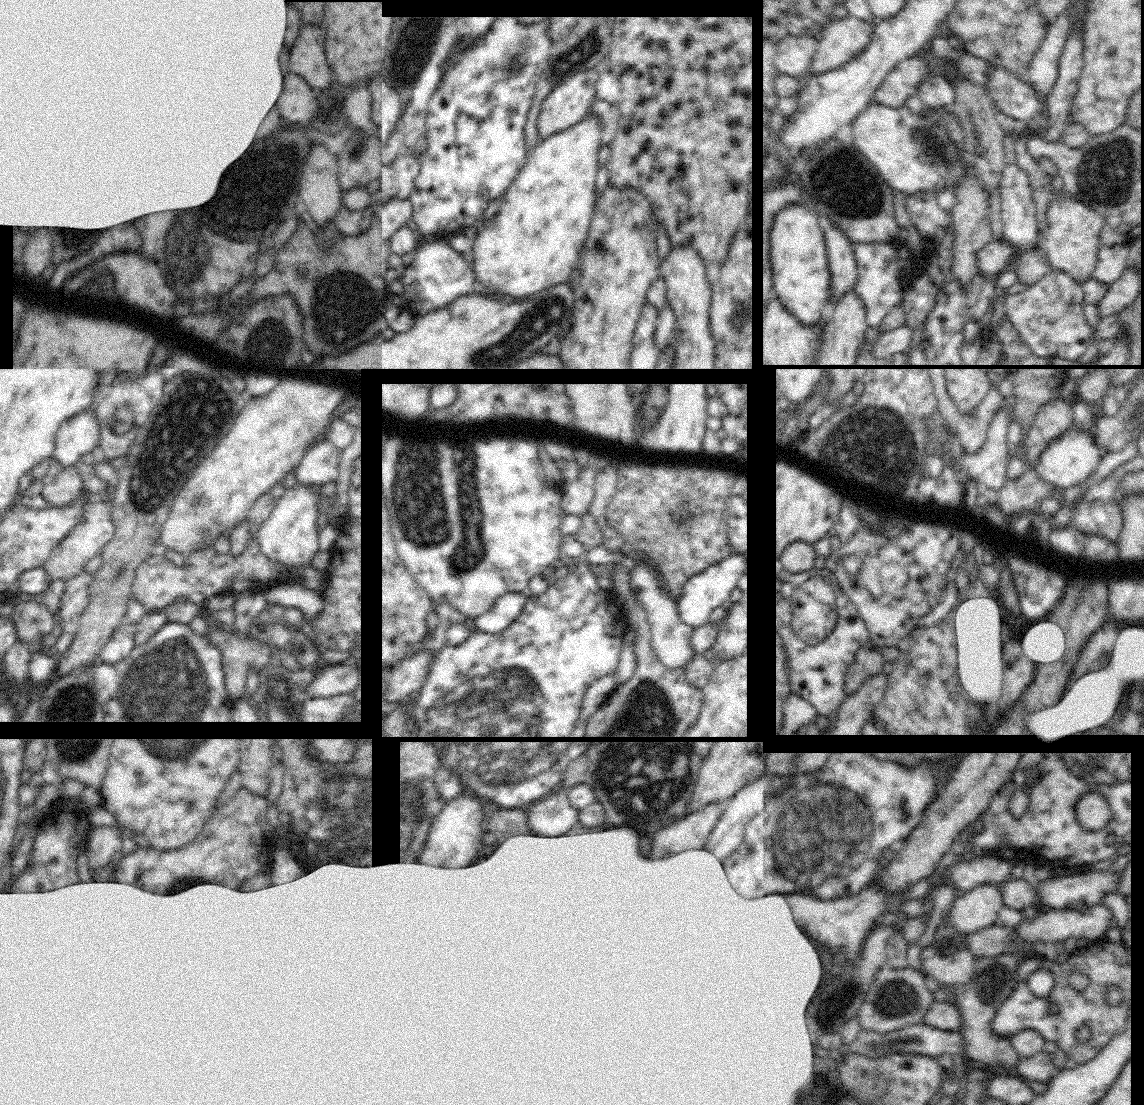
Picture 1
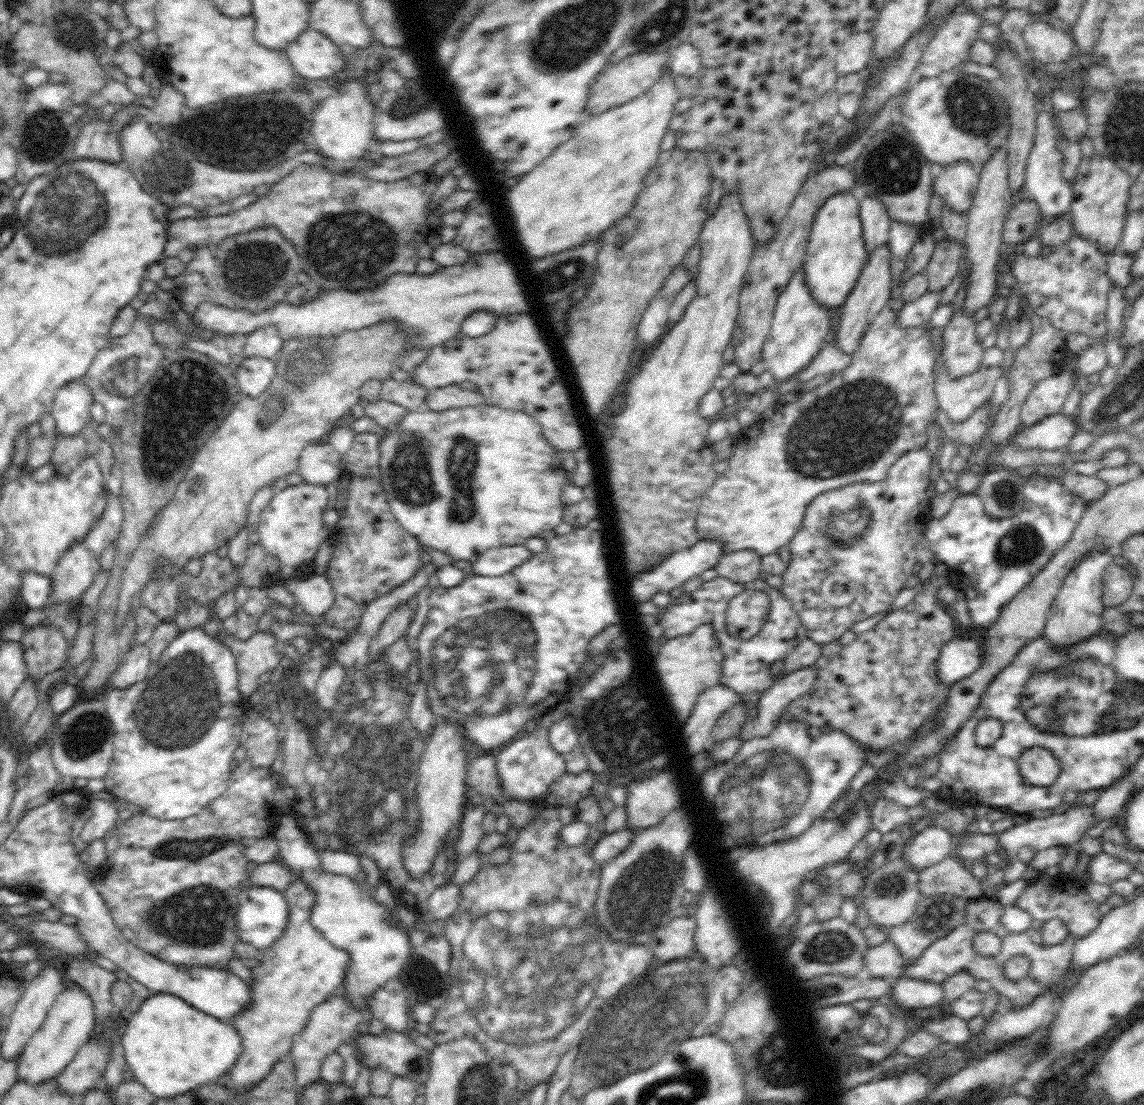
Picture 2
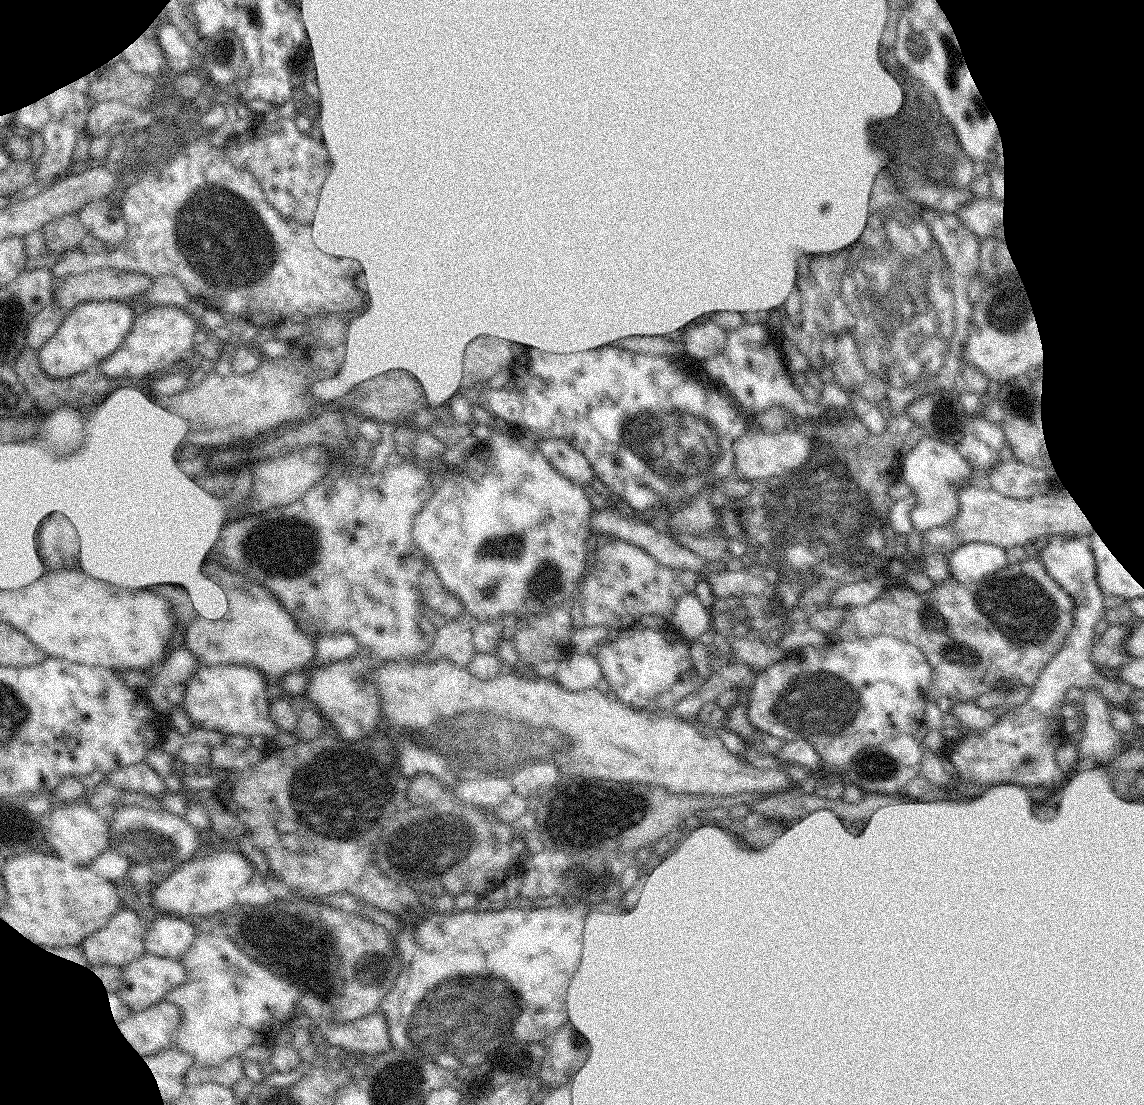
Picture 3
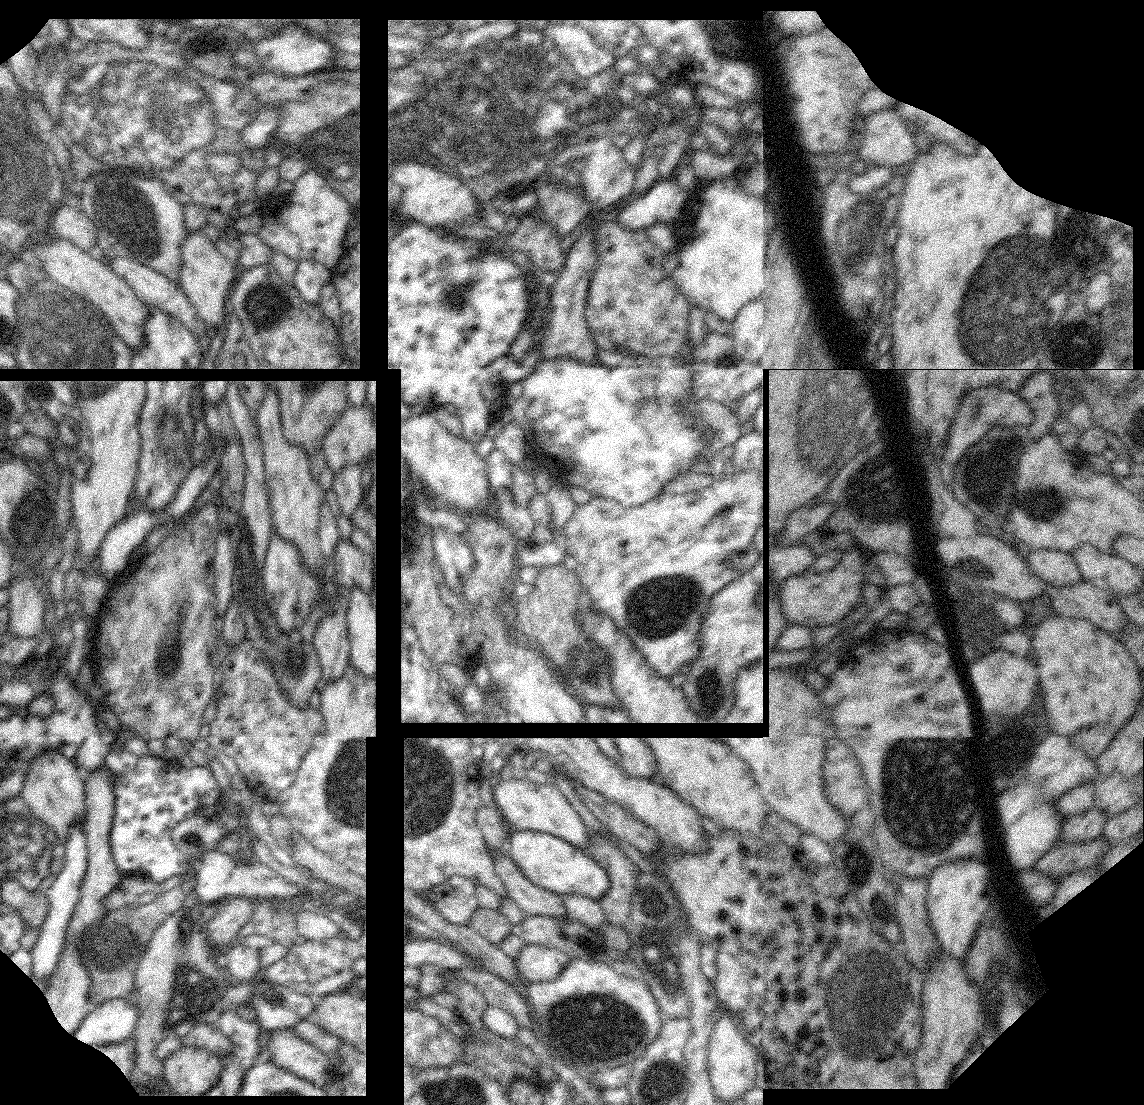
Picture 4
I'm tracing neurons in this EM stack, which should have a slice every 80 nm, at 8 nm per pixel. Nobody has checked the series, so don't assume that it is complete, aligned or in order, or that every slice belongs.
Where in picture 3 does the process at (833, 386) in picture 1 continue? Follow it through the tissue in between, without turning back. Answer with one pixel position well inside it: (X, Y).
(70, 290)

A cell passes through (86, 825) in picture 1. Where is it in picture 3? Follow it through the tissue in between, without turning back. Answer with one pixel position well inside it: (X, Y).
(1019, 747)

